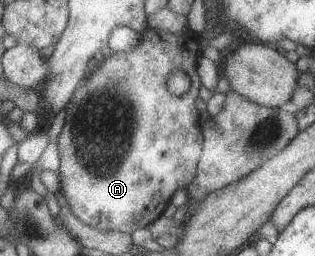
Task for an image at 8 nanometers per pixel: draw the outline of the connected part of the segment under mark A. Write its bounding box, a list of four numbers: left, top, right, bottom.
[57,27,204,235]

